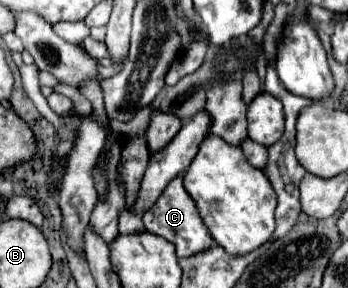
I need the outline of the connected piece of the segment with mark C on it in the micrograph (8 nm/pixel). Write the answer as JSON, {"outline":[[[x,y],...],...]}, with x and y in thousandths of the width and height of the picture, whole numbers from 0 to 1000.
{"outline":[[[520,611],[491,625],[480,639],[480,653],[468,660],[457,701],[445,701],[445,715],[411,743],[411,778],[417,778],[417,799],[428,799],[440,813],[457,813],[457,819],[480,826],[486,840],[497,840],[514,896],[532,896],[532,889],[566,882],[578,868],[595,868],[612,847],[612,826],[606,826],[595,785],[583,785],[583,771],[572,757],[572,736],[566,736],[566,715],[549,694],[549,681],[537,674]]]}

